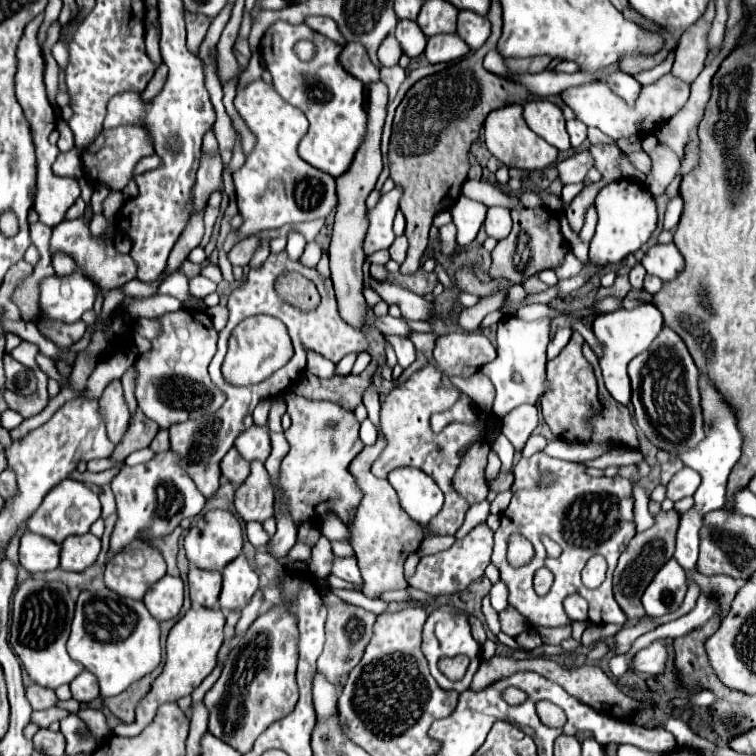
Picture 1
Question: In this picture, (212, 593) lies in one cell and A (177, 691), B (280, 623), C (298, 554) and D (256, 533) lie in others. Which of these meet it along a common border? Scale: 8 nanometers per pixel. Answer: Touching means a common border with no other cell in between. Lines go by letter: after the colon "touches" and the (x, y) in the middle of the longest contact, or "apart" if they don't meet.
A: touches (205, 607)
B: apart
C: apart
D: apart

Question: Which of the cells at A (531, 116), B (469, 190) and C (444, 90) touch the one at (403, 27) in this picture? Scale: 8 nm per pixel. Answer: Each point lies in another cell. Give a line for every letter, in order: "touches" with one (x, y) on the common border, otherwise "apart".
A: apart
B: apart
C: apart

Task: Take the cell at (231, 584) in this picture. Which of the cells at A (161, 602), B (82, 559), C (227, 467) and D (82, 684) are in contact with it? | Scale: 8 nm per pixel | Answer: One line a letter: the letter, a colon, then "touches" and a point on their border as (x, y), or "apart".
A: apart
B: apart
C: apart
D: apart

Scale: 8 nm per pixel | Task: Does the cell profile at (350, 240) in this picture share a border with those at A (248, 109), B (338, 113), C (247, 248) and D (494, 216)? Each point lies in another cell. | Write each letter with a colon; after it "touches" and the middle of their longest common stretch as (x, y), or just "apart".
A: touches (335, 194)
B: touches (363, 137)
C: apart
D: apart

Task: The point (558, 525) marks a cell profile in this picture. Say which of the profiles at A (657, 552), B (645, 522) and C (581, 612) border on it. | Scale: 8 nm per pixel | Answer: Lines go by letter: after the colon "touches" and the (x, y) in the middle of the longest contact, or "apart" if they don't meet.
A: touches (612, 580)
B: touches (633, 505)
C: touches (583, 598)

